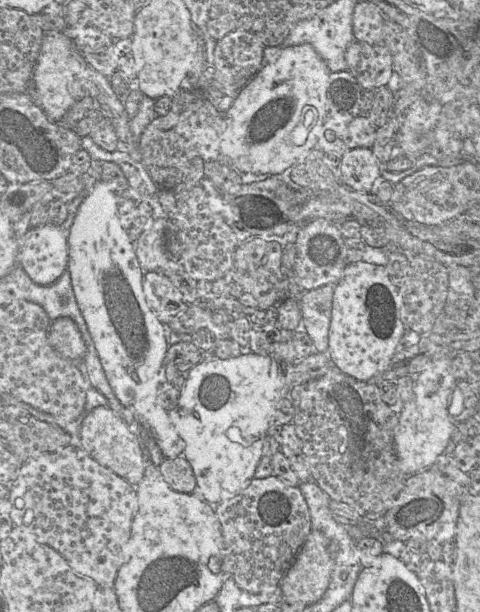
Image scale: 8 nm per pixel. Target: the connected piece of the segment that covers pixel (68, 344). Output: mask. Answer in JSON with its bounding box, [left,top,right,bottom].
[48,317,86,361]

